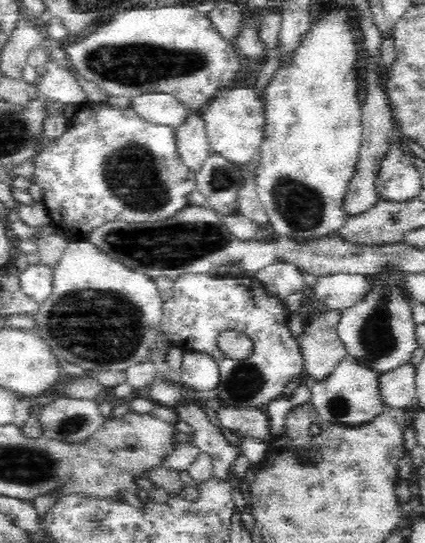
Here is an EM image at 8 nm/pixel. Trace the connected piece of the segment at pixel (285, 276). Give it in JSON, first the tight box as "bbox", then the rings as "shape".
{"bbox":[254,263,306,298],"shape":[[[270,263],[254,274],[264,288],[278,298],[285,298],[291,293],[306,289],[304,272],[293,263]]]}

